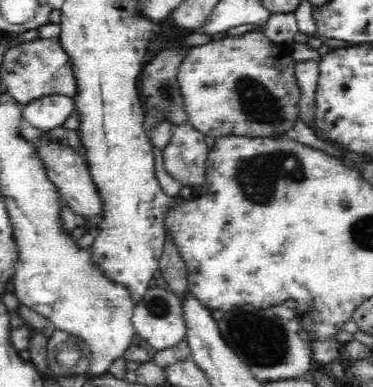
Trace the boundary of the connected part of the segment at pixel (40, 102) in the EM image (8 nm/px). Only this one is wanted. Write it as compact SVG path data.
M61 95L42 96L22 106L22 118L39 130L57 128L67 120L75 107L72 98Z

